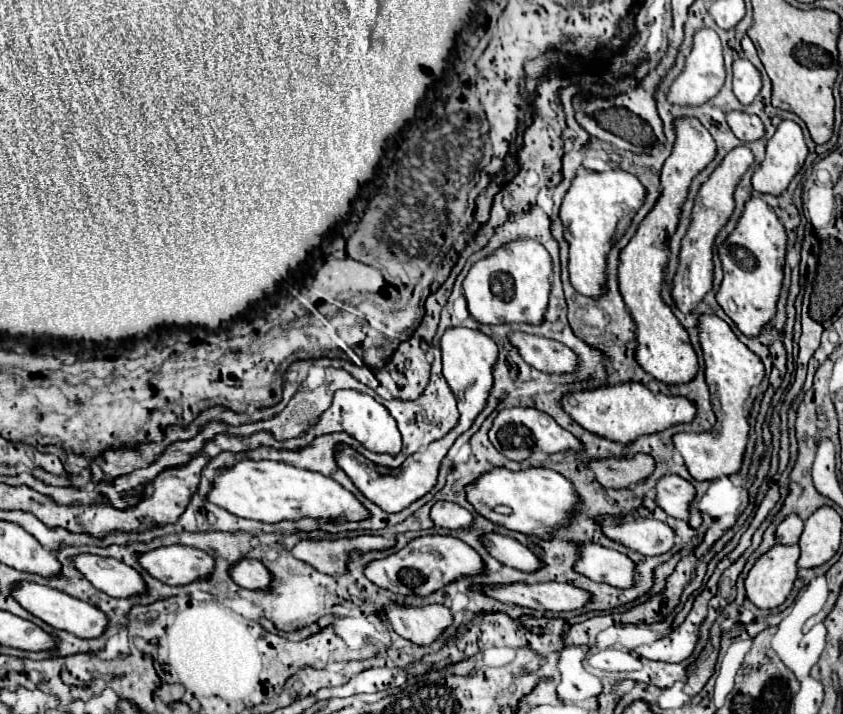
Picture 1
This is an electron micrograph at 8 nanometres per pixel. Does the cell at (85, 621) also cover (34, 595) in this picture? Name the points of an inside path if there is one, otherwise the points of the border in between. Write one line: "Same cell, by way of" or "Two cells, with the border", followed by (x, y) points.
Same cell, by way of (61, 603)

